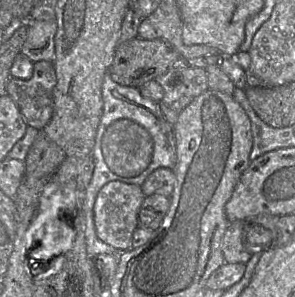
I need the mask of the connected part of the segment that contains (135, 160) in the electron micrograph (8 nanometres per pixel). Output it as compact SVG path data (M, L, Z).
M109 72L103 77L101 95L103 111L92 152L94 169L84 198L79 200L79 210L84 212L86 252L91 258L116 254L115 249L100 241L95 232L93 206L99 190L114 181L141 186L156 169L172 169L177 159L174 125L165 119L159 102L143 97L137 87L115 83Z

